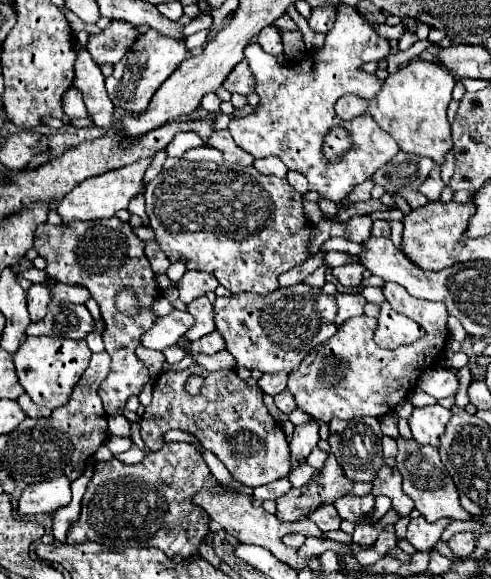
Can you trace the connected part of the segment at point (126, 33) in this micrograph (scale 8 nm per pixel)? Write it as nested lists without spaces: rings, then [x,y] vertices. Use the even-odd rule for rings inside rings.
[[[112,20],[112,24],[100,34],[90,36],[88,52],[96,64],[116,64],[128,52],[136,40],[136,30],[128,22]]]

